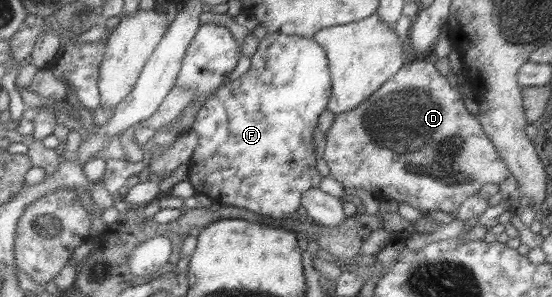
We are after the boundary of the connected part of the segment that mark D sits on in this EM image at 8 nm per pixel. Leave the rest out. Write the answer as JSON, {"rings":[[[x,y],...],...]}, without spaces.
{"rings":[[[418,58],[409,64],[404,64],[395,76],[386,81],[377,92],[374,92],[366,100],[363,100],[357,108],[336,115],[334,123],[330,126],[328,132],[326,132],[326,141],[326,150],[323,158],[328,162],[328,167],[330,167],[329,176],[338,180],[344,190],[345,188],[365,188],[366,191],[372,193],[374,196],[388,196],[388,198],[394,199],[398,203],[406,202],[420,211],[456,211],[468,197],[474,195],[474,193],[478,193],[484,185],[488,183],[500,184],[511,174],[506,164],[500,159],[497,149],[483,132],[477,116],[473,116],[466,110],[459,90],[452,88],[452,84],[448,81],[447,76],[441,76],[434,64],[426,58]]]}

